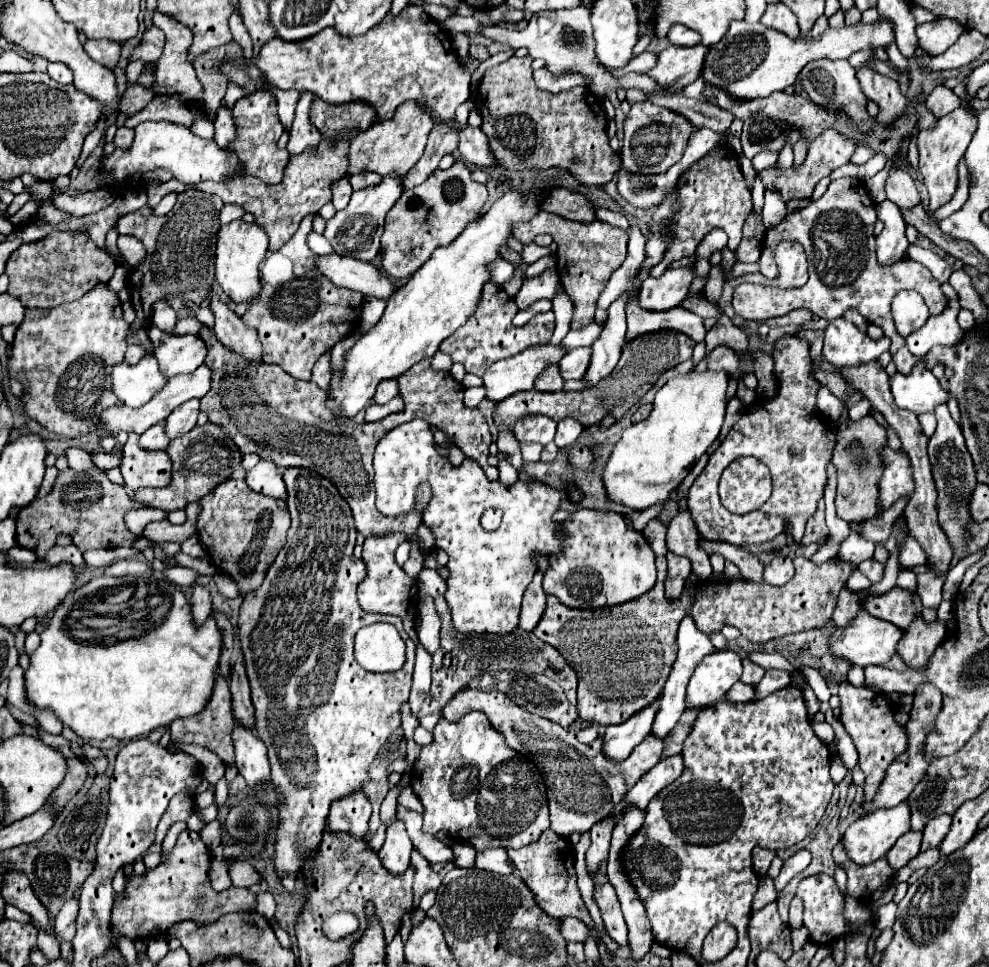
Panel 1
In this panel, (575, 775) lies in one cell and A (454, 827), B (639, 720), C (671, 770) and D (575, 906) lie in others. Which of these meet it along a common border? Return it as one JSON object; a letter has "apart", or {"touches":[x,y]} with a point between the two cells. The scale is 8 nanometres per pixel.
{"A":{"touches":[527,759]},"B":{"touches":[625,758]},"C":{"touches":[630,788]},"D":{"touches":[557,833]}}

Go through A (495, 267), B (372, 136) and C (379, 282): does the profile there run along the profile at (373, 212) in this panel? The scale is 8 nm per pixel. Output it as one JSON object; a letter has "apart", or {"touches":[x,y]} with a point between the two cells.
{"A":"apart","B":{"touches":[393,176]},"C":{"touches":[353,256]}}

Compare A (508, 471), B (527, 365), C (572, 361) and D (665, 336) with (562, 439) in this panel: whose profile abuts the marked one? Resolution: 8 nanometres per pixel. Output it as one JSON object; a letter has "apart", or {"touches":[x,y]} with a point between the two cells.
{"A":"apart","B":"apart","C":"apart","D":{"touches":[573,419]}}

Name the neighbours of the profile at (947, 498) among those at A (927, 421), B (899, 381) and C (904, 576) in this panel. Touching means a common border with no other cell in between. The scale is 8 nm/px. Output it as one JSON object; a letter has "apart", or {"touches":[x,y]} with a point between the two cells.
{"A":{"touches":[936,425]},"B":{"touches":[938,405]},"C":"apart"}

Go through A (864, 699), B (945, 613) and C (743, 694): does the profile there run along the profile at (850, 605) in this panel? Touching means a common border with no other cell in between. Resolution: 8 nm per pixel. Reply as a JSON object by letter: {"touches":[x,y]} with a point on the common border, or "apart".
{"A":"apart","B":"apart","C":"apart"}

